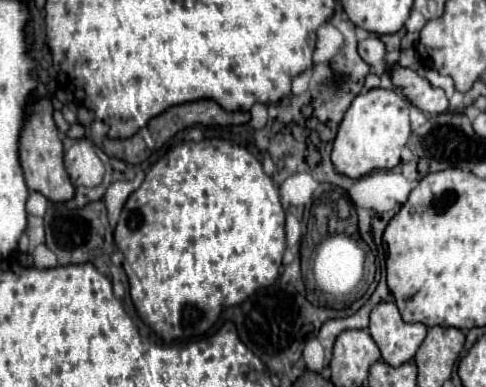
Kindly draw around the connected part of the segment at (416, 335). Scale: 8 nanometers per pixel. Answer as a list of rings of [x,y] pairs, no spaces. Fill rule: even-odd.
[[[393,301],[379,303],[371,311],[369,331],[381,349],[383,361],[391,367],[411,361],[427,335],[427,327],[423,323],[405,323]]]

